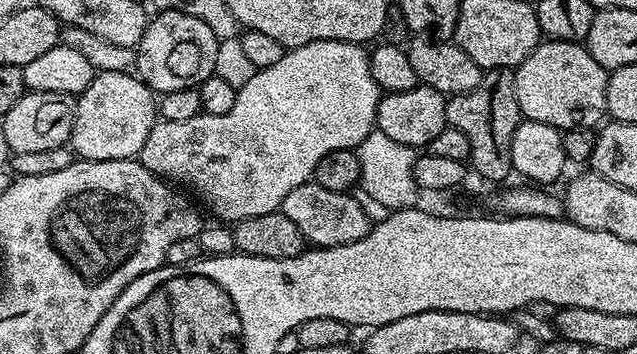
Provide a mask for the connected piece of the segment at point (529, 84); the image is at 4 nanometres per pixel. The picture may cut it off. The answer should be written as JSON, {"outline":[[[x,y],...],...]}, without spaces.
{"outline":[[[544,40],[520,63],[514,74],[519,112],[526,120],[549,123],[560,131],[575,129],[578,125],[598,126],[604,120],[609,73],[589,55],[586,44]]]}

